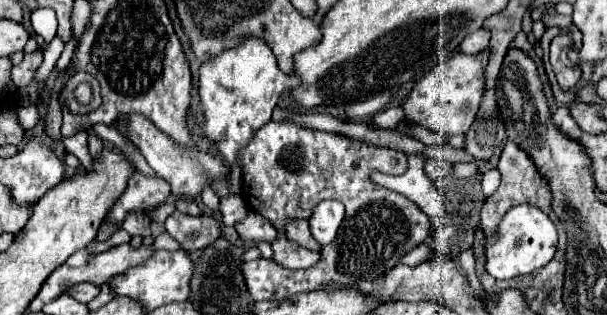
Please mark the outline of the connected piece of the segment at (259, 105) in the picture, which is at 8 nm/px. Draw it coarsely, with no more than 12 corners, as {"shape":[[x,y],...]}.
{"shape":[[246,38],[200,66],[202,132],[242,188],[238,152],[299,79]]}

